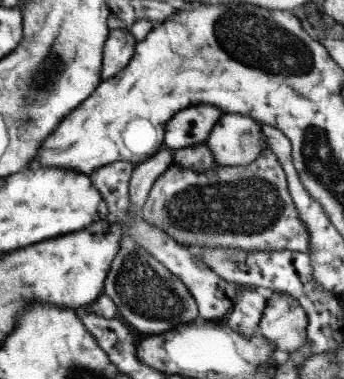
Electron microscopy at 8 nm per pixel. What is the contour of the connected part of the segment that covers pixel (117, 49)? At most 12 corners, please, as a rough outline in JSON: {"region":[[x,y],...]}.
{"region":[[110,28],[103,43],[100,80],[118,73],[132,57],[134,38]]}

